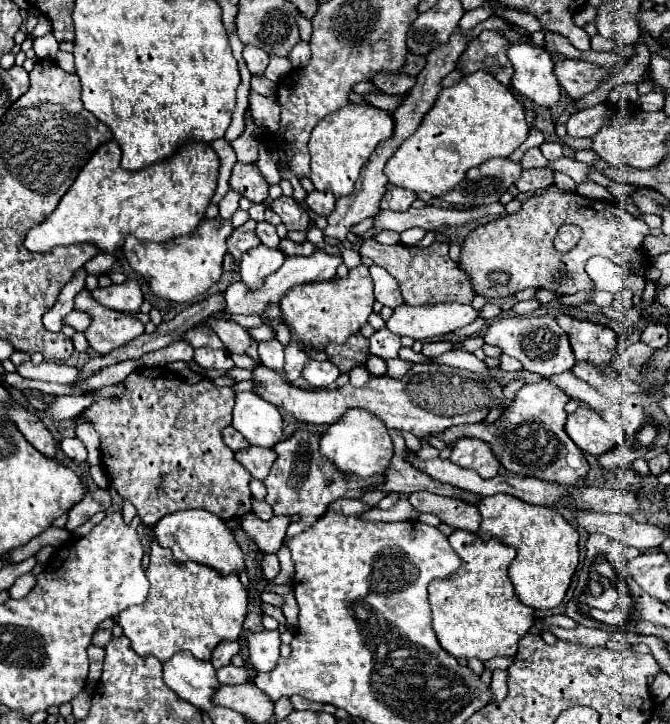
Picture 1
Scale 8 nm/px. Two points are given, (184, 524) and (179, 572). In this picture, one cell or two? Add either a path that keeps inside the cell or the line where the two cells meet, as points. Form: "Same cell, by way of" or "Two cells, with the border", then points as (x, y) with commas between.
Two cells, with the border (152, 529), (158, 538), (158, 543), (170, 548), (174, 559), (178, 563), (196, 562), (197, 564), (215, 569), (215, 572), (219, 573)

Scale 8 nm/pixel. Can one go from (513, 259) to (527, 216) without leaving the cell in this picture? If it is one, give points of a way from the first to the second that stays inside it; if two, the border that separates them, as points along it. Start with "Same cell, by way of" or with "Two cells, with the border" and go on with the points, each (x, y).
Same cell, by way of (518, 238)

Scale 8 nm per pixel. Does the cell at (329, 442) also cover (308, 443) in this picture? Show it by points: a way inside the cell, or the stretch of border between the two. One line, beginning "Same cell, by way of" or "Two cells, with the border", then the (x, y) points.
Two cells, with the border (320, 431), (319, 450), (321, 456), (324, 456), (325, 460), (328, 460), (329, 464), (336, 468), (337, 472), (340, 472), (342, 475), (370, 479)

